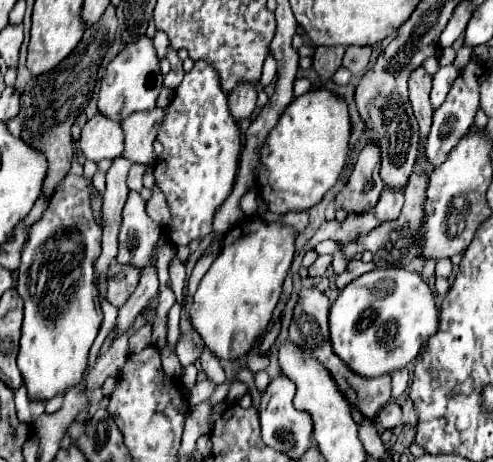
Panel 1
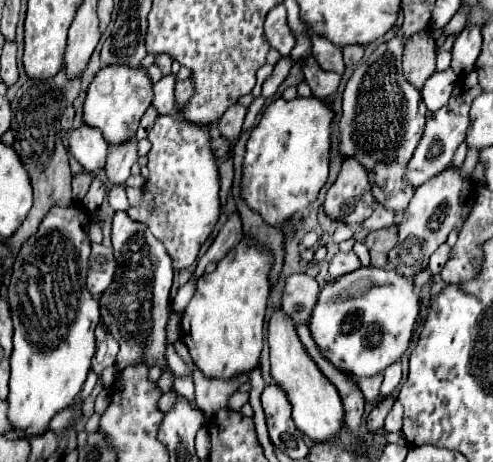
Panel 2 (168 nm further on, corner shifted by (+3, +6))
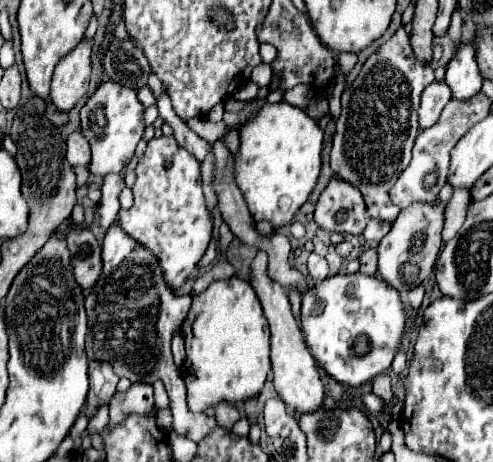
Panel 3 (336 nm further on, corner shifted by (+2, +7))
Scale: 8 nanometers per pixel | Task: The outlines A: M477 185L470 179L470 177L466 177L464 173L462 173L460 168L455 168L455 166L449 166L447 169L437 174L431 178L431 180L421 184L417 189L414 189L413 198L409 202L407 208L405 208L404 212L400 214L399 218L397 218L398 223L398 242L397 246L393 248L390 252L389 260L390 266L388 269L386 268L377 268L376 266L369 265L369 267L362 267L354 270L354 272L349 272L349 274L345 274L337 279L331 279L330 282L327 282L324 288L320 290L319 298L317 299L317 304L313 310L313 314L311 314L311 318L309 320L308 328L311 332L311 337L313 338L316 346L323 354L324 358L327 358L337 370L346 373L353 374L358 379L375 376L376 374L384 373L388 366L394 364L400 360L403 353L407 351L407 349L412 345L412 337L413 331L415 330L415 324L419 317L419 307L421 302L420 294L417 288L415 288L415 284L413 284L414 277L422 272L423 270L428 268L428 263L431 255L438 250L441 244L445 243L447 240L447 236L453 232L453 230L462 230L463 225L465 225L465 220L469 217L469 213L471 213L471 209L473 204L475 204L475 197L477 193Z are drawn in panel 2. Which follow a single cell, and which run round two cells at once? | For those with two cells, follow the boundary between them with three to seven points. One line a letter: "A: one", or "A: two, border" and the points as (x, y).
A: two, border (390, 266), (401, 273), (412, 281)

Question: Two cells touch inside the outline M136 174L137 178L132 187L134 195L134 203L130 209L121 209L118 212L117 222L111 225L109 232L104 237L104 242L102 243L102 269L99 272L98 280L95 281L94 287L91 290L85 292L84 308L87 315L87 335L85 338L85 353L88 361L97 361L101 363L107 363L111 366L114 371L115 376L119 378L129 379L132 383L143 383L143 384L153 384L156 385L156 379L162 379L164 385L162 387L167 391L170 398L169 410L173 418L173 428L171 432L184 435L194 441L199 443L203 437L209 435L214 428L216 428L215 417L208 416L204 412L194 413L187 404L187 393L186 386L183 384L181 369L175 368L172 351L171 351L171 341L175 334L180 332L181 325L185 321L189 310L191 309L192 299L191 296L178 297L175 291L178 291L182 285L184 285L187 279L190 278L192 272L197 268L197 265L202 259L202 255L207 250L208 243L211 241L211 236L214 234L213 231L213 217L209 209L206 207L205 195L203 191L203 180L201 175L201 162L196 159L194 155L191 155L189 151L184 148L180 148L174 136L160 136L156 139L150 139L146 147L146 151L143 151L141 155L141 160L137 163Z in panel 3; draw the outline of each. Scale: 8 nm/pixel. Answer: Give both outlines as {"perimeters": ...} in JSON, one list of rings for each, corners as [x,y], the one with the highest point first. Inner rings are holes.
{"perimeters":[[[[162,135],[149,140],[146,151],[143,151],[141,160],[137,164],[135,170],[137,178],[131,189],[134,203],[130,209],[121,209],[118,212],[117,225],[119,230],[130,236],[137,246],[141,246],[158,259],[164,282],[172,292],[175,292],[186,283],[197,268],[214,234],[213,217],[206,207],[205,195],[202,192],[201,162],[189,151],[180,148],[174,136]]],[[[117,222],[111,225],[105,236],[102,243],[102,269],[94,287],[85,292],[84,308],[87,315],[85,353],[88,361],[107,363],[115,376],[129,379],[132,383],[156,385],[156,379],[162,379],[164,381],[162,387],[170,398],[169,410],[173,418],[173,428],[170,431],[184,435],[197,444],[216,428],[215,417],[190,410],[187,404],[186,386],[181,379],[183,373],[180,368],[175,368],[171,351],[172,338],[180,332],[181,325],[191,309],[191,296],[176,296],[163,280],[158,259],[141,246],[137,246],[130,236],[119,230]]]]}

